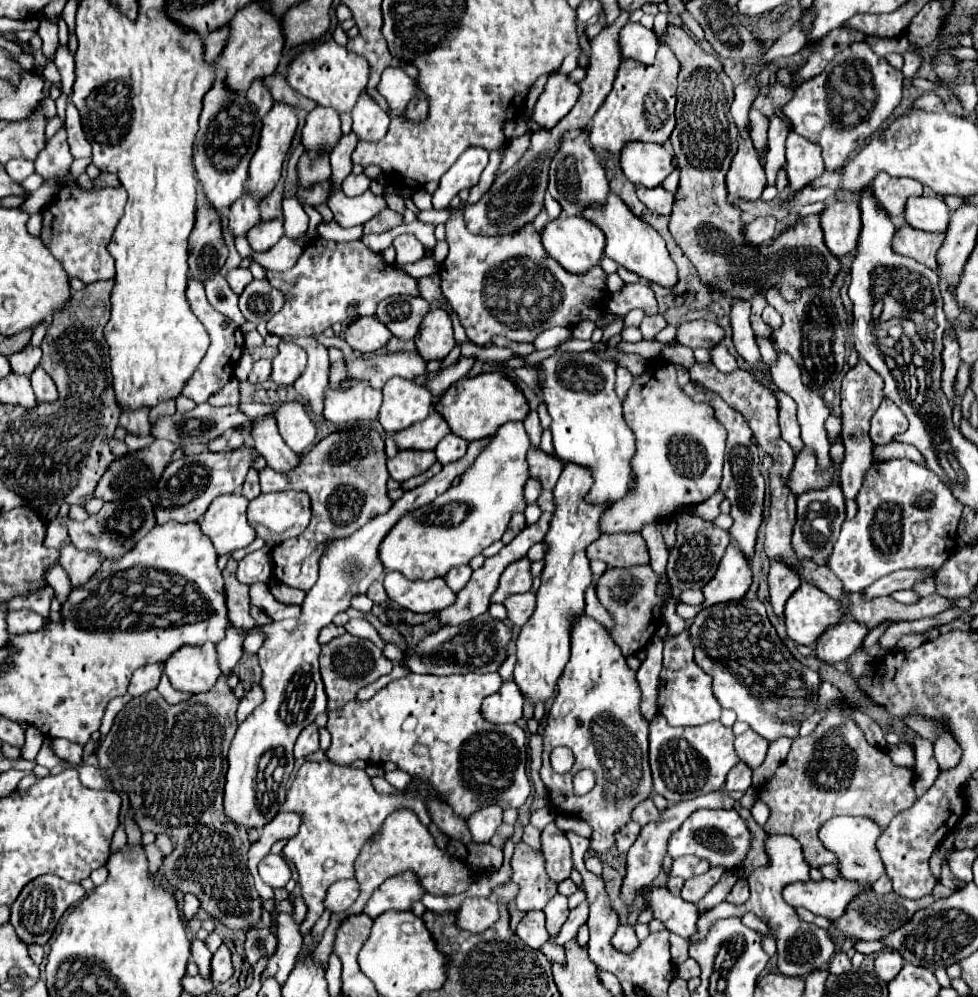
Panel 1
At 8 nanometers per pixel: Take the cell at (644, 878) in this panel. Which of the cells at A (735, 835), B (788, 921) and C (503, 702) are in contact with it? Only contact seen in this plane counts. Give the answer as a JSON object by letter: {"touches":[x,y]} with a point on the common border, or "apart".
{"A":{"touches":[691,816]},"B":"apart","C":"apart"}

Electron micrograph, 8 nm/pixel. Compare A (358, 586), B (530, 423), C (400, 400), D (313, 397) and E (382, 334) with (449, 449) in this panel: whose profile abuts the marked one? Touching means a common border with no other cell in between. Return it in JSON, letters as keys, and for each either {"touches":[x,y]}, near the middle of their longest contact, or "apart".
{"A":{"touches":[460,458]},"B":"apart","C":"apart","D":"apart","E":"apart"}

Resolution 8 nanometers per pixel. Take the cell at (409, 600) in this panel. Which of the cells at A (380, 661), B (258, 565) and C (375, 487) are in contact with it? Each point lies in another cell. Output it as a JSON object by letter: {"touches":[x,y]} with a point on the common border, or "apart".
{"A":"apart","B":"apart","C":"apart"}

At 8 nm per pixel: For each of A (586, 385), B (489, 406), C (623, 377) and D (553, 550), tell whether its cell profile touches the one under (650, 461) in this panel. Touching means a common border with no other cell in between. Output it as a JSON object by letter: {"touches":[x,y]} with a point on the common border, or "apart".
{"A":{"touches":[630,462]},"B":"apart","C":{"touches":[629,389]},"D":{"touches":[598,524]}}

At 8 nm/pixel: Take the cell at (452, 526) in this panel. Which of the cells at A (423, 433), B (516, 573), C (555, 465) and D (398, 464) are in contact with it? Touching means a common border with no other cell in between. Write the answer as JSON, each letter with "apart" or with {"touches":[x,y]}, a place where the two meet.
{"A":"apart","B":"apart","C":{"touches":[527,462]},"D":"apart"}

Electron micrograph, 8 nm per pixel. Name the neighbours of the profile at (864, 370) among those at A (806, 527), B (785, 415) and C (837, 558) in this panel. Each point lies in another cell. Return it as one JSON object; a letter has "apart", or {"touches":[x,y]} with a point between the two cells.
{"A":{"touches":[842,493]},"B":"apart","C":{"touches":[862,480]}}

